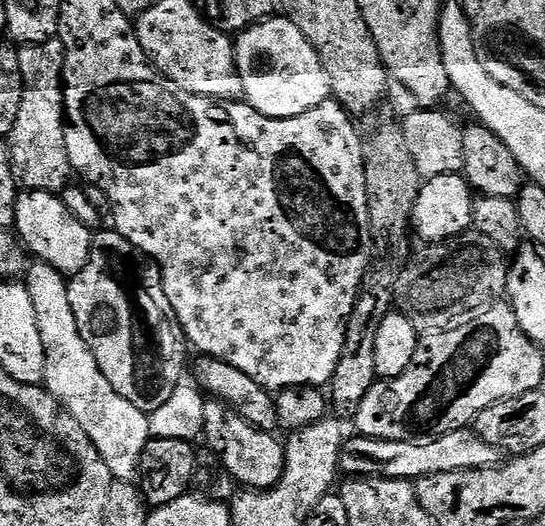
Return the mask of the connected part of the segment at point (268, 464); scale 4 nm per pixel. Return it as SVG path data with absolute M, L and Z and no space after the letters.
M207 399L204 400L203 406L205 419L202 436L207 437L208 447L219 456L217 461L221 468L229 471L229 475L240 486L257 490L272 489L285 471L287 451L284 442L278 441L274 432L250 425L223 401Z

